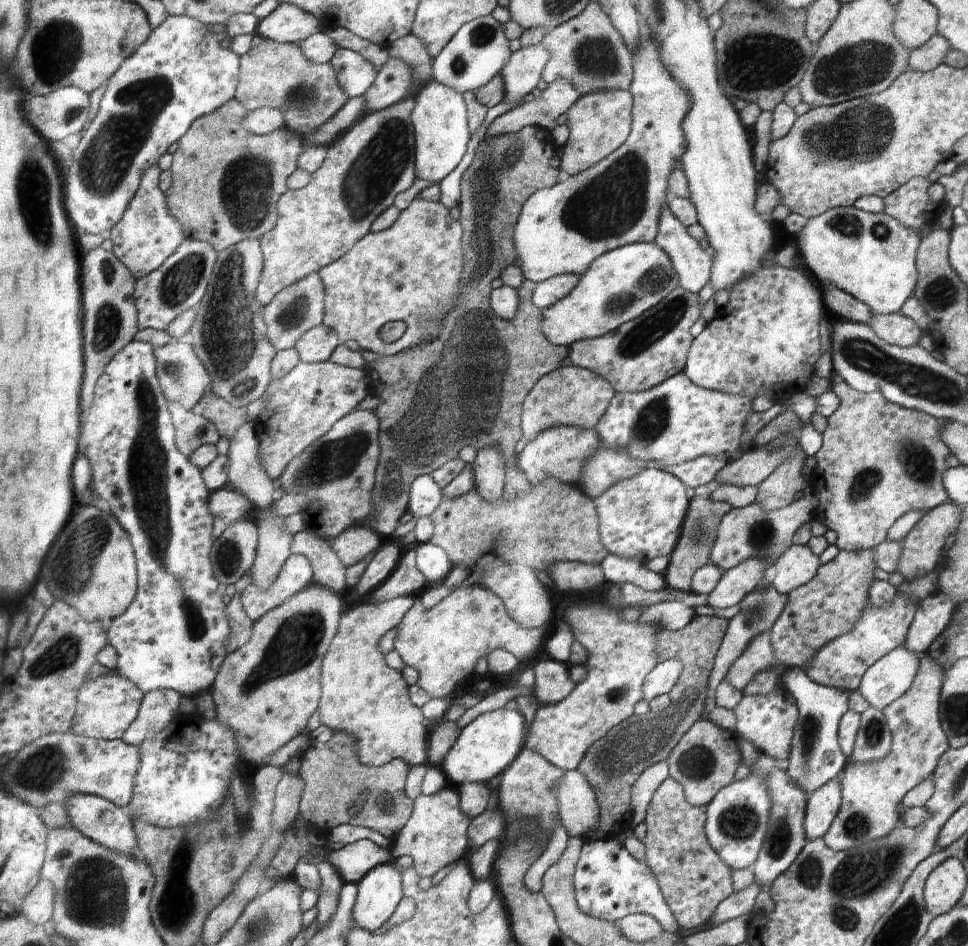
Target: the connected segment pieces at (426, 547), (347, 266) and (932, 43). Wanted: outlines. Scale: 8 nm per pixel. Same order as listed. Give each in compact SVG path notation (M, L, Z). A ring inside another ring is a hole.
M428 541L424 544L418 543L415 552L416 566L425 576L426 582L440 582L451 572L452 564L443 548Z
M418 194L410 205L401 210L396 222L382 232L370 232L348 252L328 267L317 273L325 285L324 326L337 333L338 340L358 342L362 350L397 355L398 352L422 344L432 338L445 320L446 312L452 311L466 292L460 280L464 270L464 250L462 250L462 225L454 220L452 213L440 201L420 198ZM390 320L402 320L407 329L395 342L386 343L380 338L380 328Z
M936 34L924 46L910 51L910 70L918 70L918 72L934 70L936 66L944 62L950 50L952 46L948 44L948 40Z

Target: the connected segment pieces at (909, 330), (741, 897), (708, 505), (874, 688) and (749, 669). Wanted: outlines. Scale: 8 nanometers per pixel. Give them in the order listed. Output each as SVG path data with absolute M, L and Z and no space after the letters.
M901 312L889 315L872 315L865 322L882 340L901 347L916 346L923 334L921 328Z
M752 882L744 890L734 891L734 894L729 896L728 899L725 899L717 907L717 910L714 911L714 925L728 922L728 920L734 920L752 911L754 902L758 898L761 889L756 882Z
M704 488L694 490L696 496L690 500L690 516L686 516L686 528L682 529L682 544L678 544L678 552L670 555L670 564L664 574L667 587L676 590L692 591L694 572L712 561L712 550L720 530L721 520L728 515L733 507L726 501L715 501L710 492Z
M904 644L895 648L865 672L859 687L860 694L870 706L884 710L910 688L923 656L908 652Z
M766 632L765 635L757 636L749 644L745 654L733 664L731 670L725 676L725 680L728 680L730 686L743 691L754 676L760 674L766 668L772 668L775 671L780 671L783 668L778 666L777 656L773 652L769 632Z

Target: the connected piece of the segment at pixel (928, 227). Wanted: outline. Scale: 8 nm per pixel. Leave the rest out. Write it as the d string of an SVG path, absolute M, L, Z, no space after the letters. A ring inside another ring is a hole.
M914 177L908 183L900 187L898 191L884 197L884 214L893 216L906 228L921 232L924 238L933 229L938 229L938 218L944 210L944 201L934 204L929 196L929 188L932 186L927 177Z

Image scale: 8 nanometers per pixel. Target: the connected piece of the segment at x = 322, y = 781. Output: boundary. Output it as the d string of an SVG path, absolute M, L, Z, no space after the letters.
M336 732L323 743L312 740L300 758L298 772L304 778L306 788L299 809L310 812L310 824L322 826L322 830L330 830L342 824L362 826L376 830L393 844L412 818L416 806L404 792L410 768L402 759L372 767L362 764L358 755L357 737L350 732Z

